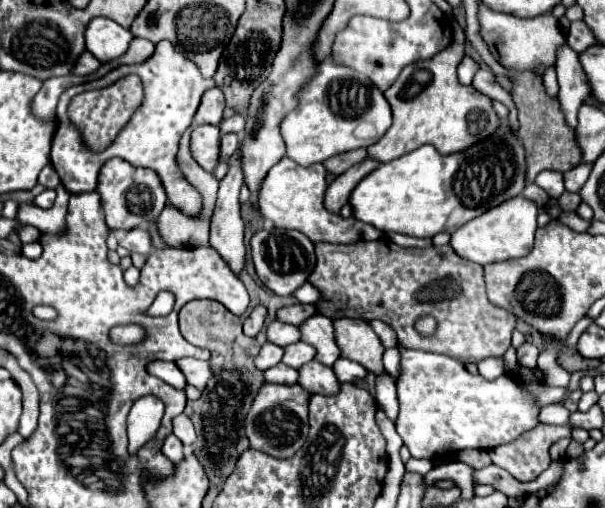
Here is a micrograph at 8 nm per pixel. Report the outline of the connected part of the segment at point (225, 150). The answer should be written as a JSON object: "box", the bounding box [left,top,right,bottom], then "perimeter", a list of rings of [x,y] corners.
{"box":[219,133,239,161],"perimeter":[[[235,133],[223,135],[221,147],[219,147],[219,161],[227,161],[235,153],[237,147],[239,147],[239,135],[235,135]]]}

